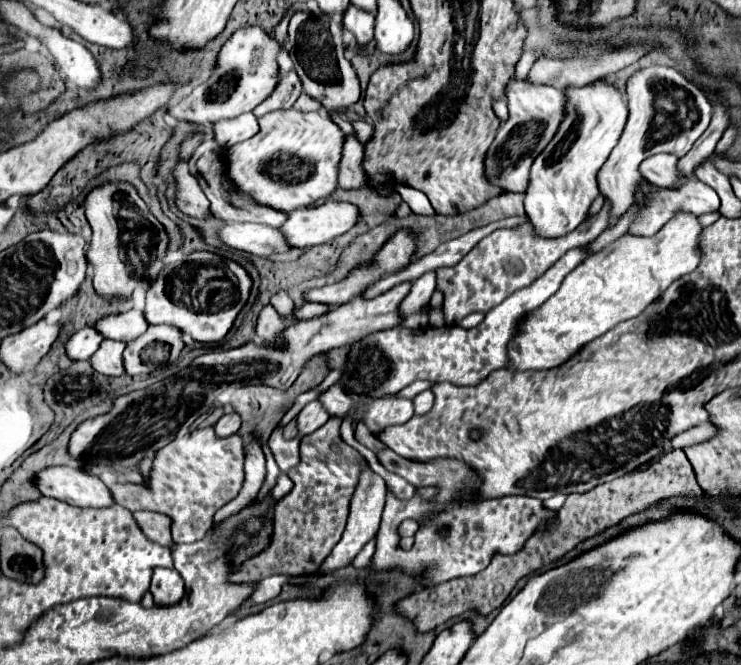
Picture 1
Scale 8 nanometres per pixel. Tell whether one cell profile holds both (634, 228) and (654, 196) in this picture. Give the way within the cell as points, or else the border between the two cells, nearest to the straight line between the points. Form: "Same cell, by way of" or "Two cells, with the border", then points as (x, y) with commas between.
Same cell, by way of (651, 214)

